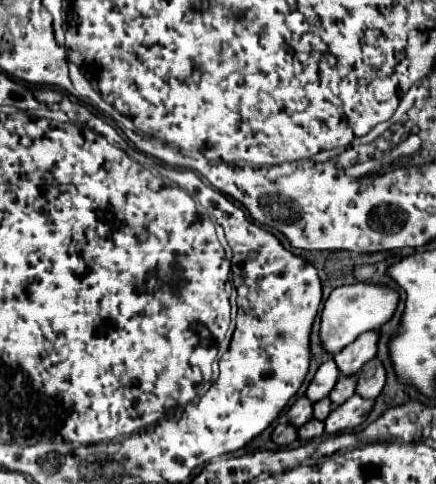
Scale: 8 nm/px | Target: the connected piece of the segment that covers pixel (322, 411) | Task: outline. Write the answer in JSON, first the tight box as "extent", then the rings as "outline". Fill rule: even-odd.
{"extent":[314,398,332,420],"outline":[[[322,398],[318,402],[314,402],[314,418],[316,420],[326,420],[326,416],[330,414],[332,406],[330,406],[330,400],[328,398]]]}

